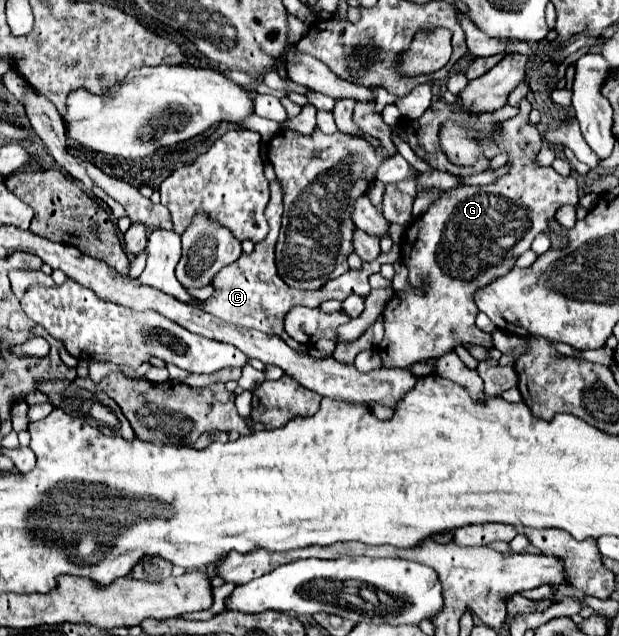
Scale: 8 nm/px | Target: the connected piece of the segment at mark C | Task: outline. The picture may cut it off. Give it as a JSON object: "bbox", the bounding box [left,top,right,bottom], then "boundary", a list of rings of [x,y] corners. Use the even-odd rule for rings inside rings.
{"bbox":[204,179,400,335],"boundary":[[[280,179],[270,181],[270,193],[272,193],[272,199],[266,205],[266,219],[268,219],[268,225],[270,225],[268,237],[264,241],[256,243],[252,255],[242,253],[238,261],[224,267],[216,275],[216,281],[212,281],[212,285],[216,287],[214,295],[204,301],[204,311],[220,317],[222,321],[228,321],[232,325],[240,325],[240,327],[246,327],[246,329],[258,329],[258,331],[268,333],[268,335],[282,335],[284,333],[284,317],[286,317],[288,309],[292,309],[296,305],[318,307],[326,299],[340,299],[338,295],[344,295],[344,299],[351,294],[366,297],[370,293],[368,275],[380,271],[382,263],[396,263],[400,259],[400,247],[394,245],[388,255],[380,253],[380,261],[364,263],[362,271],[348,271],[342,277],[328,281],[318,291],[304,291],[304,289],[288,287],[280,279],[280,275],[276,271],[276,259],[274,259],[274,245],[276,245],[276,239],[278,239],[280,219],[282,219],[282,183],[280,183]]]}

